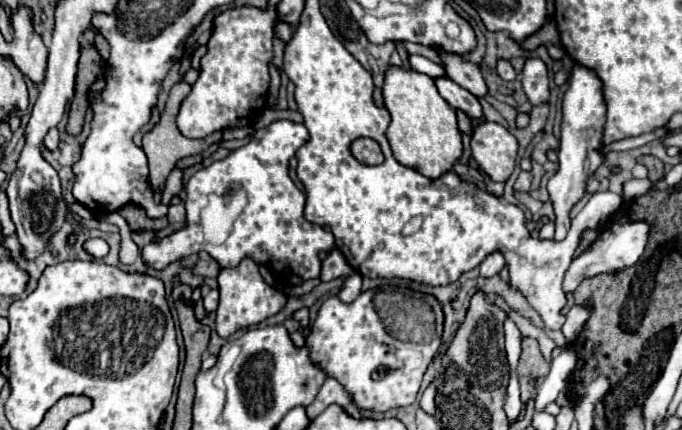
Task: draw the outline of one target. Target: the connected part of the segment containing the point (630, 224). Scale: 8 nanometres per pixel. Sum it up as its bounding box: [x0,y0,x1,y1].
[563,213,651,293]

